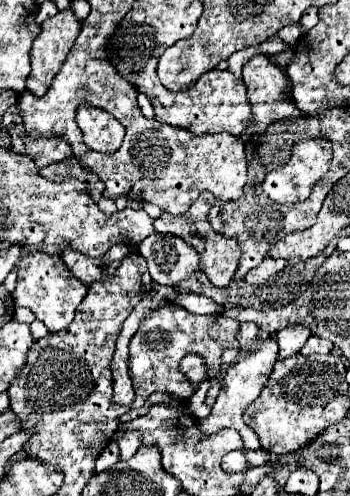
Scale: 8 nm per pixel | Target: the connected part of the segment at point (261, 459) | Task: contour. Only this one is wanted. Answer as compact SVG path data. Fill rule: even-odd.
M262 448L257 451L250 451L249 454L245 454L245 457L248 463L247 469L264 466L264 464L268 464L268 462L274 458L270 452Z

